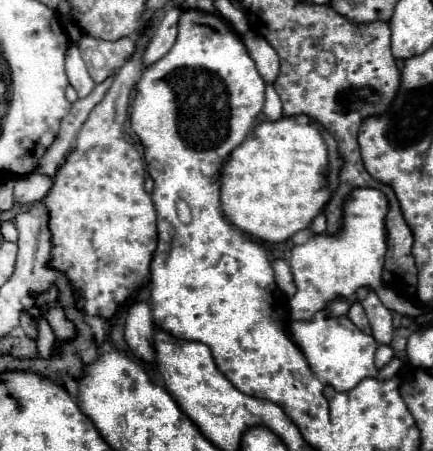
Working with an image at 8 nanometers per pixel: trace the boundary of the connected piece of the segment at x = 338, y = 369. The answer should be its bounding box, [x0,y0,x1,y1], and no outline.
[290,309,378,391]

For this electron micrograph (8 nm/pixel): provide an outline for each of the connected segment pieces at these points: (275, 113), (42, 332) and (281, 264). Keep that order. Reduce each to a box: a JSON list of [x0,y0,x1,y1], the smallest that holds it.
[[262,85,282,121],[34,313,56,357],[272,259,296,297]]

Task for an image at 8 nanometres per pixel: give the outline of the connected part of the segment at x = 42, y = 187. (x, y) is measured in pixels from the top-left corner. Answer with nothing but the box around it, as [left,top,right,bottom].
[14,173,52,205]

